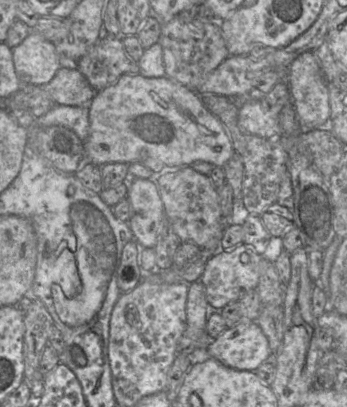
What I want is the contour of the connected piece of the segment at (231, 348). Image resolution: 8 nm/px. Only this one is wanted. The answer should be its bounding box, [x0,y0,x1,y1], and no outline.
[205,319,273,371]

